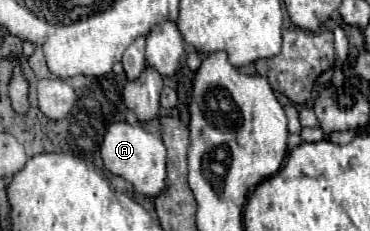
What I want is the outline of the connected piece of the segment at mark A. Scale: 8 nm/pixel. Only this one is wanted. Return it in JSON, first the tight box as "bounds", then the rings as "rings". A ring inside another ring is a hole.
{"bounds":[101,121,165,197],"rings":[[[127,121],[113,123],[103,139],[101,145],[101,157],[105,163],[105,169],[111,171],[113,175],[123,177],[129,181],[137,193],[145,197],[157,197],[165,189],[165,145],[161,137],[151,135],[139,125],[129,125]]]}

